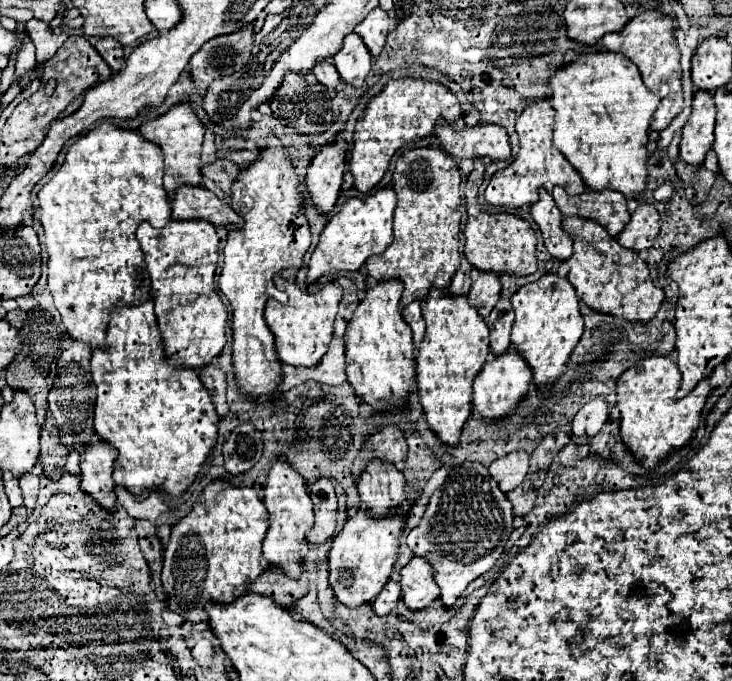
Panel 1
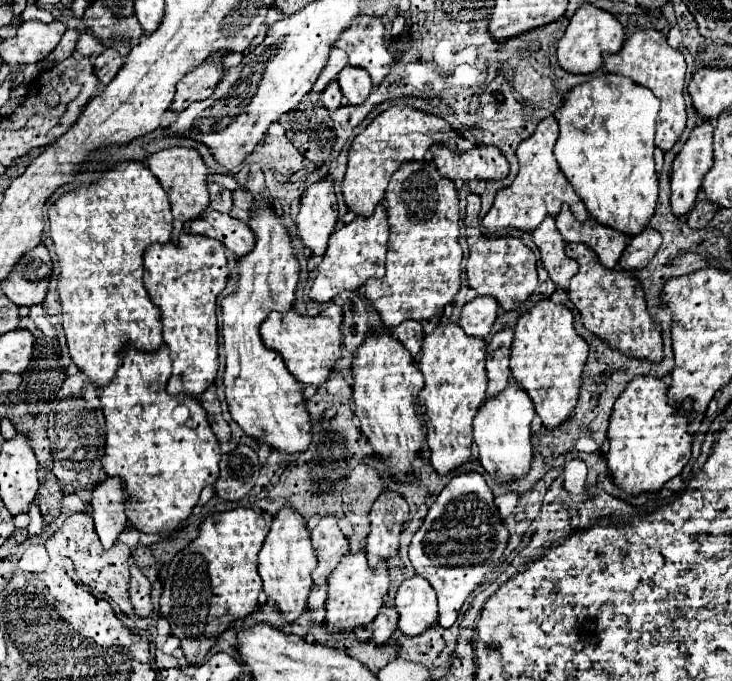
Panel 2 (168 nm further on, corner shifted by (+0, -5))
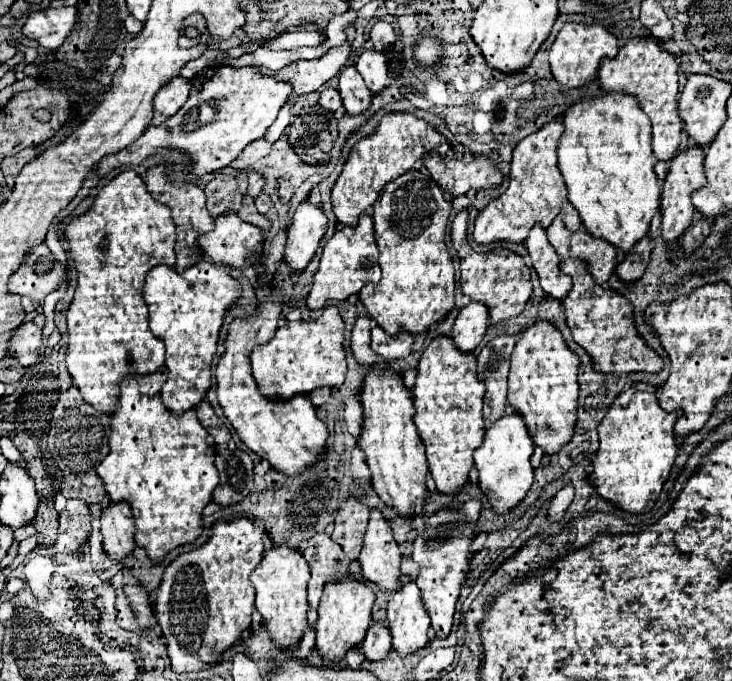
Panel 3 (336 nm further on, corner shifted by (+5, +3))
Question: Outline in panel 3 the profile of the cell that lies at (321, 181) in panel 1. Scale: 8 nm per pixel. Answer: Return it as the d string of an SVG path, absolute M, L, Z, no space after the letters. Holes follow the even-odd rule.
M304 201L292 219L292 225L288 229L288 241L284 251L284 261L288 263L290 271L304 271L308 263L312 261L320 239L326 233L326 215L322 207L312 205L310 201Z

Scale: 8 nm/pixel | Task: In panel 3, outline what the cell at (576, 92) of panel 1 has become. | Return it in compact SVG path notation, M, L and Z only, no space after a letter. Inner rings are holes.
M606 93L572 105L564 115L564 127L558 165L568 185L570 203L576 207L586 233L608 241L622 253L630 253L636 241L648 235L650 221L660 209L650 119L634 97Z

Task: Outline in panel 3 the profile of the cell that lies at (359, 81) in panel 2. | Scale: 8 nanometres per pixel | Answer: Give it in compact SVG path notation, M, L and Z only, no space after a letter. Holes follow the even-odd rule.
M354 67L342 69L338 91L342 95L342 103L348 115L360 115L370 107L372 93L366 89L362 75Z

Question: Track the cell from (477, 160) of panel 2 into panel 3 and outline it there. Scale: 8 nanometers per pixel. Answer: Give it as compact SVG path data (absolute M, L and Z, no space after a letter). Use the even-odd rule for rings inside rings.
M436 153L426 155L424 167L430 171L430 177L438 183L438 187L454 197L466 195L468 191L480 191L480 189L494 189L502 183L502 173L494 167L494 163L486 157L472 157L472 161L456 159L456 161L444 161Z

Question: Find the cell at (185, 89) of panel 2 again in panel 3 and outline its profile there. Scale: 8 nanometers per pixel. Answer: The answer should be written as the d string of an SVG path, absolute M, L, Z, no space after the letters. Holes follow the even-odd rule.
M176 77L168 85L164 85L156 95L154 95L154 117L152 125L162 125L168 117L172 117L180 105L186 101L190 95L190 81L184 77Z

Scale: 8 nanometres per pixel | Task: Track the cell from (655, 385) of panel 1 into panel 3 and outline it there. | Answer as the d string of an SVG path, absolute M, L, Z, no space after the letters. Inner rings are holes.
M634 383L620 393L610 407L610 413L600 421L598 435L600 447L596 451L594 479L596 493L608 503L616 503L622 511L640 515L648 513L662 491L664 481L670 475L674 459L678 455L674 423L678 415L666 413L656 401L656 387L646 383Z

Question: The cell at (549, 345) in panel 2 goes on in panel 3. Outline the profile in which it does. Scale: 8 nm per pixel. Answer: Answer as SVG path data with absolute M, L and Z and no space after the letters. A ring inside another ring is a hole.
M538 321L520 333L510 359L508 403L518 413L536 447L546 455L558 453L570 443L576 425L578 409L578 357L568 349L560 331L548 321Z

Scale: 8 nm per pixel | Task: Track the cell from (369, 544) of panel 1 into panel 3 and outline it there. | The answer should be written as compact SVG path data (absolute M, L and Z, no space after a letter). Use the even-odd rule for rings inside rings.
M346 577L346 581L338 585L326 585L316 623L316 649L320 657L328 659L330 663L338 663L352 647L358 647L366 637L366 629L370 627L372 605L374 593L368 589L366 583L358 583L352 577Z

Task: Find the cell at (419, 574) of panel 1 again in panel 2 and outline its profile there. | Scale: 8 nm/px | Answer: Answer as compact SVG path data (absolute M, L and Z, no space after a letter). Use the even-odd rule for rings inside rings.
M419 575L405 579L399 585L395 607L399 613L399 629L405 635L419 635L437 623L435 589L431 589L431 585Z

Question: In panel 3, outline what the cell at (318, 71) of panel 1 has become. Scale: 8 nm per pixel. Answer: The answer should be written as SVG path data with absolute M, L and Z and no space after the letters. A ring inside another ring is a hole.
M324 89L322 95L320 95L320 105L330 111L330 113L336 113L340 107L342 107L342 99L340 99L340 93L336 89Z

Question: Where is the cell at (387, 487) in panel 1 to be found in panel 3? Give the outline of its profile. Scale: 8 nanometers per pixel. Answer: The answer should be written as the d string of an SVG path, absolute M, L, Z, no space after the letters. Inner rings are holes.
M378 509L370 511L370 523L364 535L364 547L360 553L362 575L366 581L376 583L384 591L398 591L400 585L400 547L392 537L388 521Z

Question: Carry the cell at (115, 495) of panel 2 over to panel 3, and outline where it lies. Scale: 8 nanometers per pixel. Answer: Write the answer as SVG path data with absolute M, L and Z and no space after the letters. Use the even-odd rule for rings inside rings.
M126 503L110 505L102 511L100 517L102 535L104 535L104 551L116 559L124 561L132 557L134 551L134 517Z

